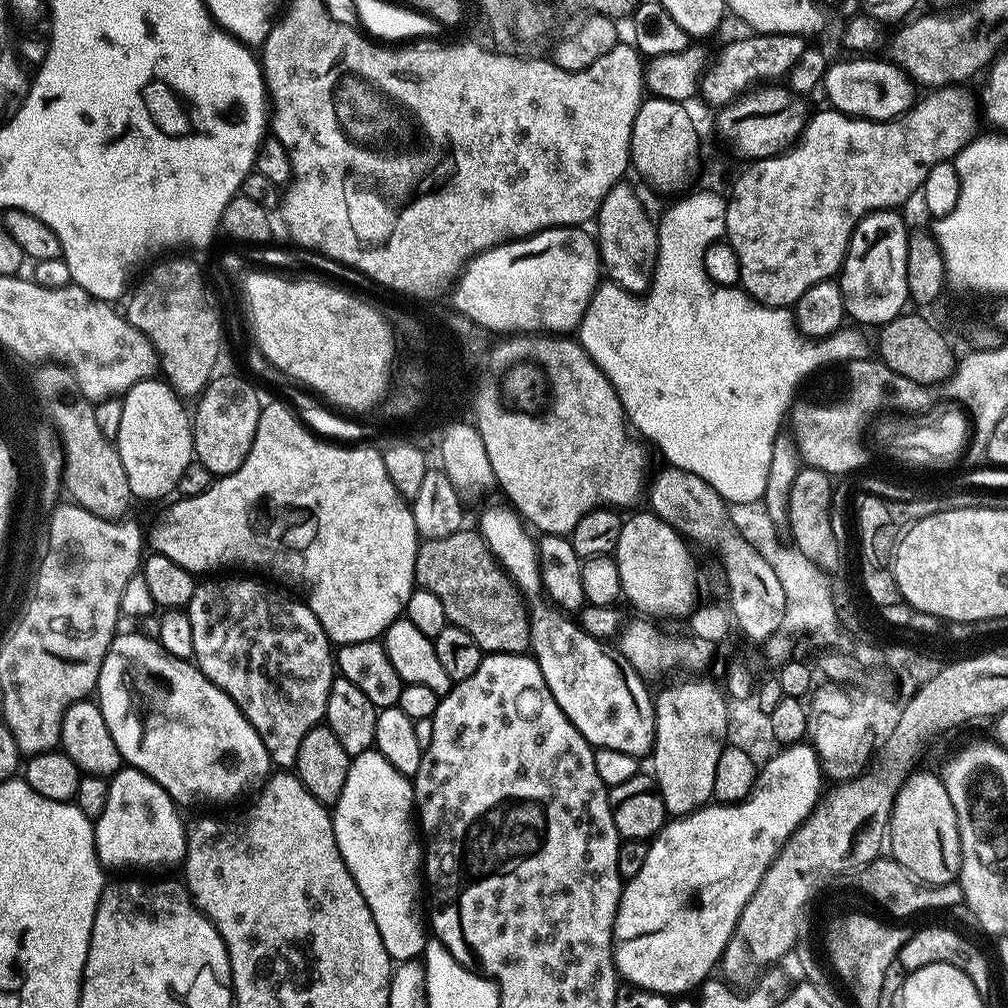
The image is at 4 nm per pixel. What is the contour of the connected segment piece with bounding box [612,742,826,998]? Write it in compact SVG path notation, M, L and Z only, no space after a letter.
M808 742L790 744L773 751L769 758L763 762L762 767L756 773L756 781L743 800L709 802L704 807L684 816L669 819L648 844L646 862L642 862L642 870L638 870L638 874L634 874L634 878L623 885L620 893L620 905L612 927L612 964L616 968L617 977L623 983L625 980L625 985L641 988L647 992L656 992L660 996L669 998L691 993L688 992L691 988L692 991L699 989L703 981L709 979L713 975L714 969L719 965L724 955L724 947L728 945L729 938L736 930L738 918L742 914L746 902L750 902L750 894L754 894L754 890L758 890L758 882L762 882L762 874L766 874L770 862L774 862L774 858L780 853L780 848L791 838L794 830L798 830L800 823L816 809L826 788L824 784L826 784L826 777L821 771L821 762L812 744Z

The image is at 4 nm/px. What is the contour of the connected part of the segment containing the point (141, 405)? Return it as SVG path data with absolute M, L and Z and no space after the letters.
M163 378L143 380L123 393L122 422L114 443L137 501L160 500L173 495L182 470L194 462L192 416L184 404L182 397Z

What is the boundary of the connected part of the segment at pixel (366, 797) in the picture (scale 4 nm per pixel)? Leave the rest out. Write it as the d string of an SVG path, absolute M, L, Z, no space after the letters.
M369 750L352 757L352 765L342 786L342 794L338 794L338 802L330 808L338 850L354 882L358 882L358 890L362 890L362 898L366 898L370 914L374 914L374 923L378 925L378 934L382 934L382 946L386 946L386 954L390 954L396 962L423 957L424 947L430 937L429 929L426 927L426 908L425 905L424 908L420 905L422 844L418 839L417 825L414 823L415 807L413 781L394 770L394 766L390 766L390 762L386 762L386 758L382 758L380 752Z

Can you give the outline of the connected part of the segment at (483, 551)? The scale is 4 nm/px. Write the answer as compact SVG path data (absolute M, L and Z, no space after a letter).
M461 530L450 538L425 540L416 559L416 582L430 590L446 609L448 623L466 630L485 654L489 652L529 651L529 607L512 577L496 561L494 553L479 531Z

